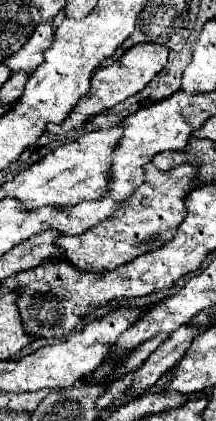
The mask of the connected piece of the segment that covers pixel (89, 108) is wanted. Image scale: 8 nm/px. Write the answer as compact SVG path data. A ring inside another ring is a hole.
M135 44L131 46L119 60L115 60L111 66L99 68L91 80L91 88L89 92L75 104L75 108L69 112L69 116L61 122L61 124L47 124L47 132L53 134L61 134L73 128L79 128L81 124L85 124L91 116L101 114L109 108L113 108L115 104L123 102L125 98L141 92L165 66L167 62L167 48L161 44Z

